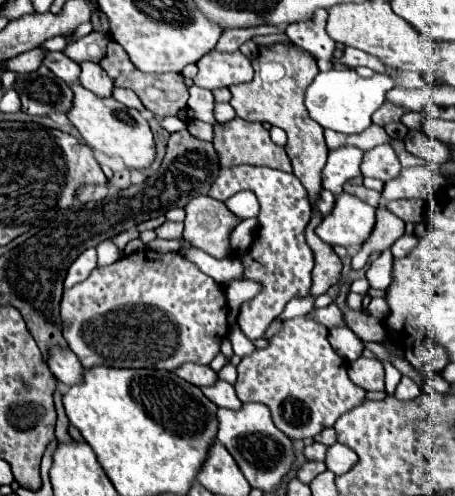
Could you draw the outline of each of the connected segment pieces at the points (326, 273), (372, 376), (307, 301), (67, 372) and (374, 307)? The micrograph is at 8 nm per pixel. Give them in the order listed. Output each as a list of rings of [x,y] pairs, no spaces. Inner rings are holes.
[[[315,214],[305,230],[305,236],[307,236],[307,244],[309,248],[313,250],[315,254],[315,268],[313,268],[313,286],[311,286],[311,292],[313,296],[321,296],[325,294],[333,284],[337,284],[341,278],[342,263],[337,257],[337,254],[333,252],[333,248],[321,238],[317,238],[317,234],[313,232],[315,226],[321,222],[321,216]]]
[[[357,358],[347,364],[349,378],[363,390],[385,390],[385,372],[383,364],[377,358]]]
[[[309,294],[309,296],[305,296],[305,298],[293,298],[289,304],[287,304],[287,308],[277,316],[277,320],[289,320],[289,318],[293,318],[293,316],[299,316],[299,314],[307,314],[307,310],[311,310],[313,308],[313,296]]]
[[[49,348],[49,358],[47,358],[47,366],[53,372],[53,376],[65,384],[65,386],[73,386],[81,382],[83,376],[83,366],[77,360],[77,356],[69,350],[69,348]]]
[[[371,298],[367,312],[373,314],[377,320],[385,320],[385,316],[389,314],[389,306],[385,304],[385,298]]]

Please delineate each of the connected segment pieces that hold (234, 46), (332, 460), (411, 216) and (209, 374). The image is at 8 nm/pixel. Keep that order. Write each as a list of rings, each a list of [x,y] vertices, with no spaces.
[[[261,25],[258,27],[238,29],[229,28],[229,30],[227,30],[227,32],[221,36],[221,42],[217,42],[215,50],[227,50],[227,52],[235,52],[235,50],[239,50],[239,46],[241,46],[245,40],[250,40],[254,36],[278,34],[284,32],[285,31],[283,28],[272,25]]]
[[[337,442],[337,444],[329,446],[325,464],[327,464],[327,470],[331,470],[333,474],[349,472],[355,466],[355,462],[357,462],[357,454],[355,452],[347,452],[345,444]]]
[[[393,200],[387,202],[385,208],[397,218],[401,218],[405,224],[417,224],[423,220],[423,200]]]
[[[183,364],[181,368],[175,370],[177,376],[181,376],[183,380],[189,380],[189,384],[193,386],[211,386],[217,380],[217,374],[209,368],[209,366],[201,366],[201,364]]]

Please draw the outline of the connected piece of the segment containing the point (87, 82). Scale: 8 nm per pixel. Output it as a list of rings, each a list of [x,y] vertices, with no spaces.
[[[79,62],[81,66],[81,74],[79,74],[79,82],[95,92],[97,96],[111,96],[111,90],[113,90],[113,82],[109,80],[109,76],[105,74],[105,70],[95,64],[95,62]]]

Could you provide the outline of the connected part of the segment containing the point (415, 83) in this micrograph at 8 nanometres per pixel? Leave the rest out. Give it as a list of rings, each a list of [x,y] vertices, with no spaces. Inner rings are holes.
[[[399,72],[399,76],[395,80],[403,88],[421,88],[421,86],[427,86],[427,82],[419,74],[415,74],[415,72]]]

